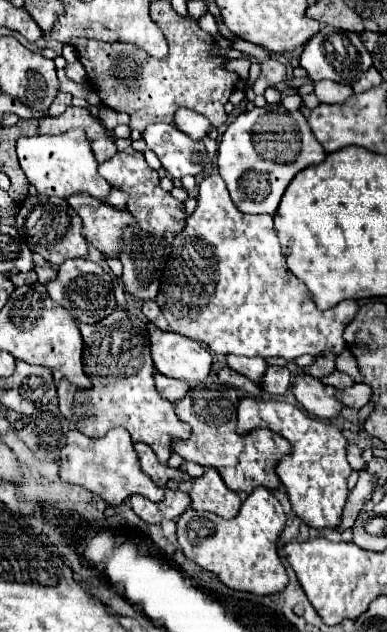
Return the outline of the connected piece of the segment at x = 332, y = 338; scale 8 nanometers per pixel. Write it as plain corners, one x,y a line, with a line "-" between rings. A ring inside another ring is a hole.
217,172
207,174
201,180
197,210
187,218
185,230
173,240
171,258
161,278
161,290
157,304
161,306
169,328
181,336
205,344
215,354
241,354
241,356
283,356
293,362
297,356
321,352
339,354
345,350
343,330
353,322
359,306
355,300
345,300
333,310
319,310
307,292
305,284
299,282
287,268
281,244
273,228
269,214
243,214
235,208
225,182

